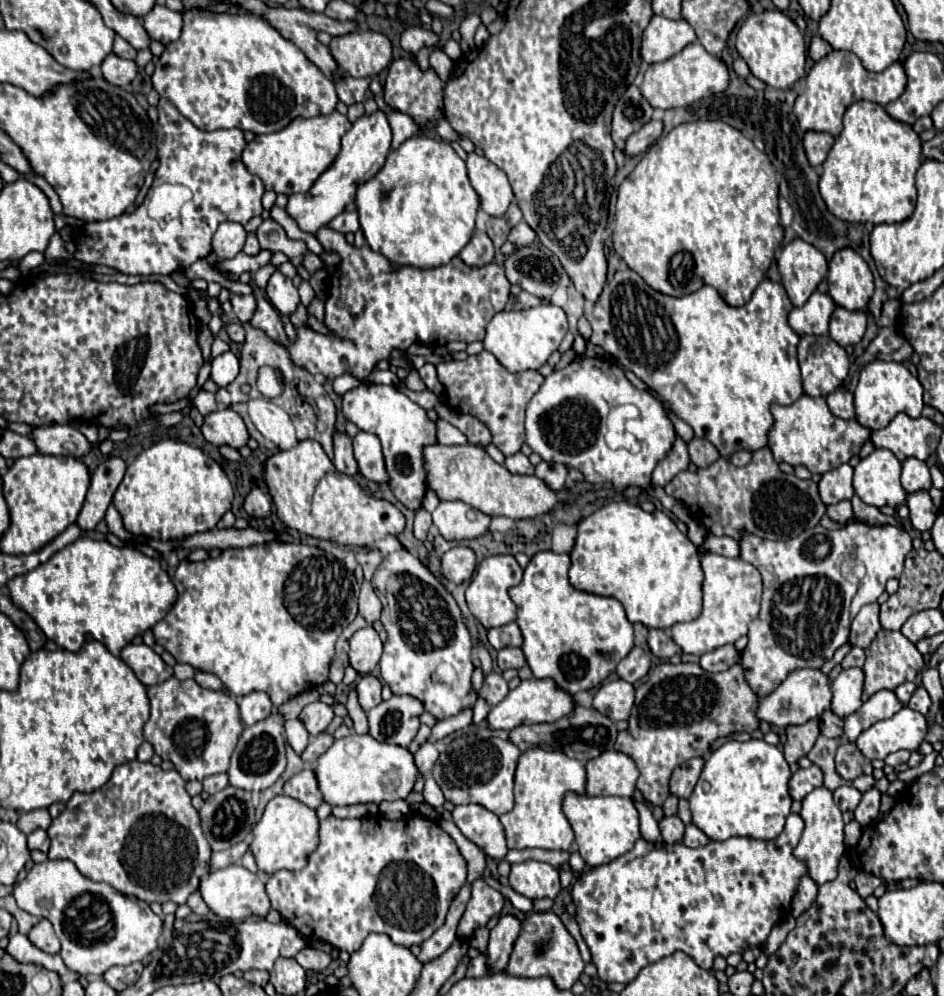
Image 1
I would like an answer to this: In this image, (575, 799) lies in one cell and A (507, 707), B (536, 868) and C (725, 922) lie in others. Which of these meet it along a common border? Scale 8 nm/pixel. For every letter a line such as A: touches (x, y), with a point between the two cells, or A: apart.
A: apart
B: apart
C: touches (617, 856)

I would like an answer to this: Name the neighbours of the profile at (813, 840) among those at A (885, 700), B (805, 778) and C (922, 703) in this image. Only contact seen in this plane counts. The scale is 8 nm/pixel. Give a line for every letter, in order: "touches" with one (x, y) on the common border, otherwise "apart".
A: apart
B: touches (811, 790)
C: apart

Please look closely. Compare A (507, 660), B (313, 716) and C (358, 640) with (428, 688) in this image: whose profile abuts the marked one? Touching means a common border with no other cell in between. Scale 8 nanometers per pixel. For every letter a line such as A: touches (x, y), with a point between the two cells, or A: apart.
A: apart
B: apart
C: touches (381, 654)

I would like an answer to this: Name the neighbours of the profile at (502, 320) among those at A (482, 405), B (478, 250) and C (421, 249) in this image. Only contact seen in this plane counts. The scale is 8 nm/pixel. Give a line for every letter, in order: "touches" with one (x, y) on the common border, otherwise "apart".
A: touches (504, 366)
B: apart
C: apart

